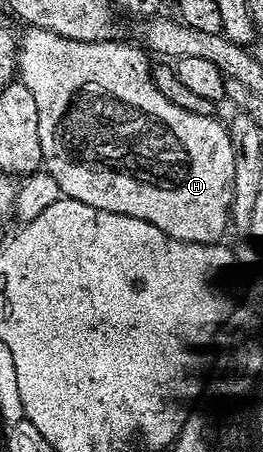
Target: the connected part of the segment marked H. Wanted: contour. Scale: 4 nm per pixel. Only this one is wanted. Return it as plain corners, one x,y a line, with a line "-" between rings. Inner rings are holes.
27,26
25,30
26,32
20,35
20,42
16,47
16,75
36,101
36,117
40,129
40,153
42,154
41,166
59,185
61,194
67,199
75,199
101,211
148,221
156,225
156,229
160,229
170,239
179,239
185,243
218,243
226,227
228,231
228,224
231,222
230,196
234,182
234,150
229,130
223,124
221,127
214,115
188,113
188,109
180,109
172,105
172,101
168,101
168,97
164,97
164,93
156,89
152,71
138,71
138,63
126,63
130,55
118,55
118,41
99,41
85,44
85,46
76,46
73,39
60,37
48,29
-
77,63
82,66
82,71
74,75
74,66
-
130,91
134,91
134,95
142,95
142,99
154,99
154,103
142,103
142,99
138,99
138,103
130,103
130,99
126,99

